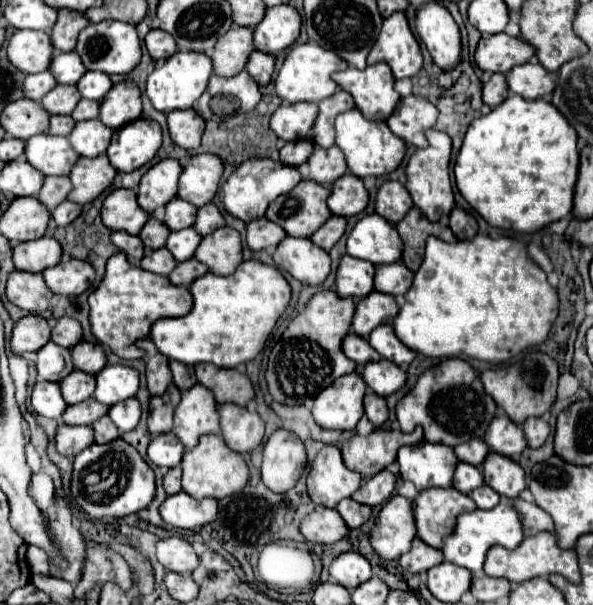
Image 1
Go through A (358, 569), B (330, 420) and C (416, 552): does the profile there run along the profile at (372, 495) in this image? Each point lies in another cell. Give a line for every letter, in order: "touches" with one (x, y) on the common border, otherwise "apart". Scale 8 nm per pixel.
A: apart
B: apart
C: apart

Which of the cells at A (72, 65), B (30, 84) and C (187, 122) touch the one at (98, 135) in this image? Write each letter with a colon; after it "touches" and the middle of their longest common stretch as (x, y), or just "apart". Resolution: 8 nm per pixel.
A: apart
B: apart
C: apart

